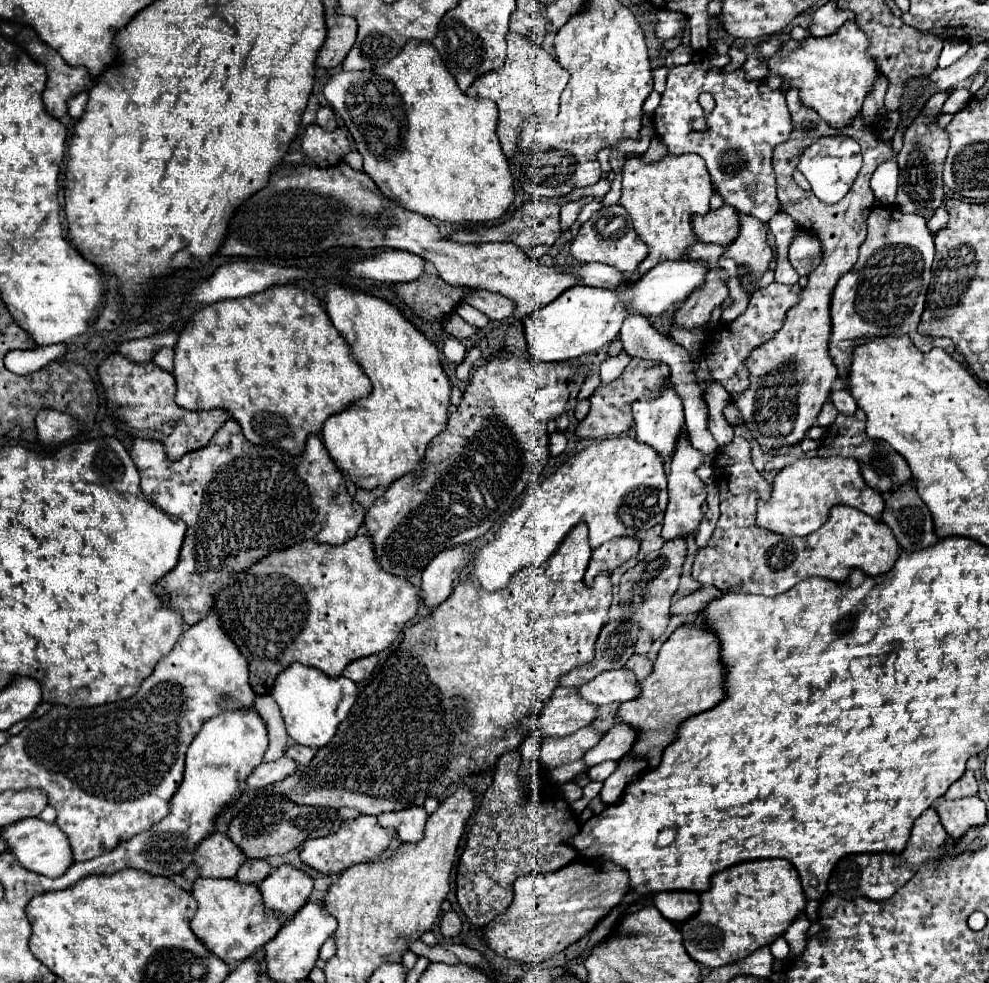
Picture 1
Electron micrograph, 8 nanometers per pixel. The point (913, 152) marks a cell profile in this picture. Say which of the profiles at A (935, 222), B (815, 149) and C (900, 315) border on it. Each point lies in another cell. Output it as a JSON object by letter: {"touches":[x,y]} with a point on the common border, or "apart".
{"A":{"touches":[935,210]},"B":"apart","C":{"touches":[909,212]}}

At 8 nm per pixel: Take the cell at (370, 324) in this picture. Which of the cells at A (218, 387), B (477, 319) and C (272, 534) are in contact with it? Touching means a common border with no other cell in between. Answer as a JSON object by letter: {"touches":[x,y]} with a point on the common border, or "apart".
{"A":{"touches":[353,402]},"B":"apart","C":{"touches":[330,455]}}

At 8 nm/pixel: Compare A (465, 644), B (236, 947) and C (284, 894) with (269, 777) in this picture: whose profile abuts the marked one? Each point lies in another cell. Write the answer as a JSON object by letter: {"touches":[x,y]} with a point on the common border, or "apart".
{"A":{"touches":[283,778]},"B":"apart","C":"apart"}

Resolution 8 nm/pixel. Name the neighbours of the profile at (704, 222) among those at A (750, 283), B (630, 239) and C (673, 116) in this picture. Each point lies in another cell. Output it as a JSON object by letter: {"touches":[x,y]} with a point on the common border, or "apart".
{"A":{"touches":[737,230]},"B":"apart","C":{"touches":[731,205]}}

